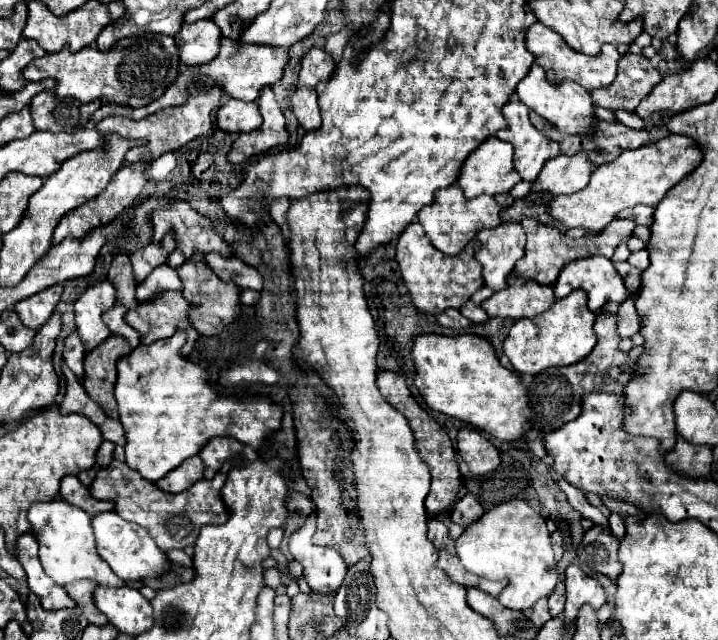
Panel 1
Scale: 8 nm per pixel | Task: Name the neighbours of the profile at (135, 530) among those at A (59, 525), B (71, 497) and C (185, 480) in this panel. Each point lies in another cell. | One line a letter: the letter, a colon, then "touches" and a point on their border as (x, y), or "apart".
A: touches (100, 556)
B: touches (102, 511)
C: apart

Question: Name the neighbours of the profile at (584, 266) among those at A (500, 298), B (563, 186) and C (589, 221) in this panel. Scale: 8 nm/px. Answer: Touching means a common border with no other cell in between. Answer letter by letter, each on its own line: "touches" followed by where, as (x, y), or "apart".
A: touches (553, 292)
B: apart
C: apart

